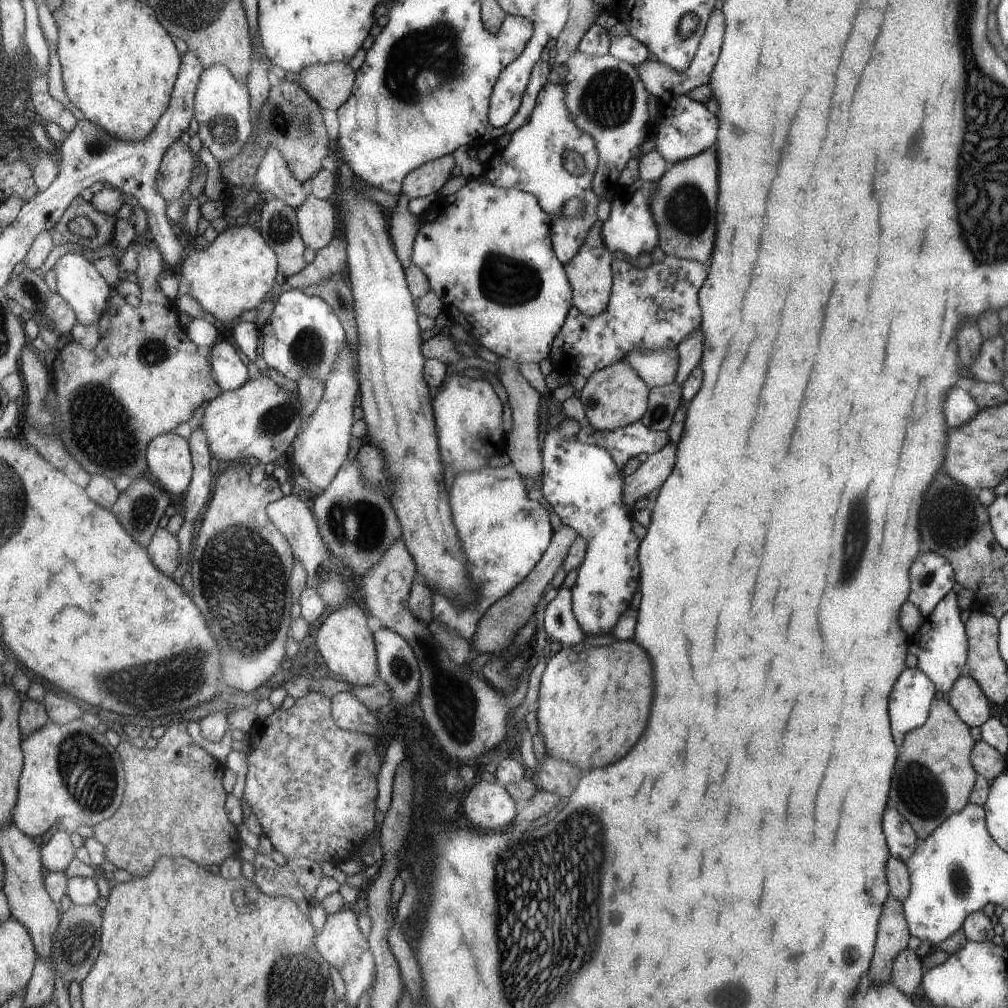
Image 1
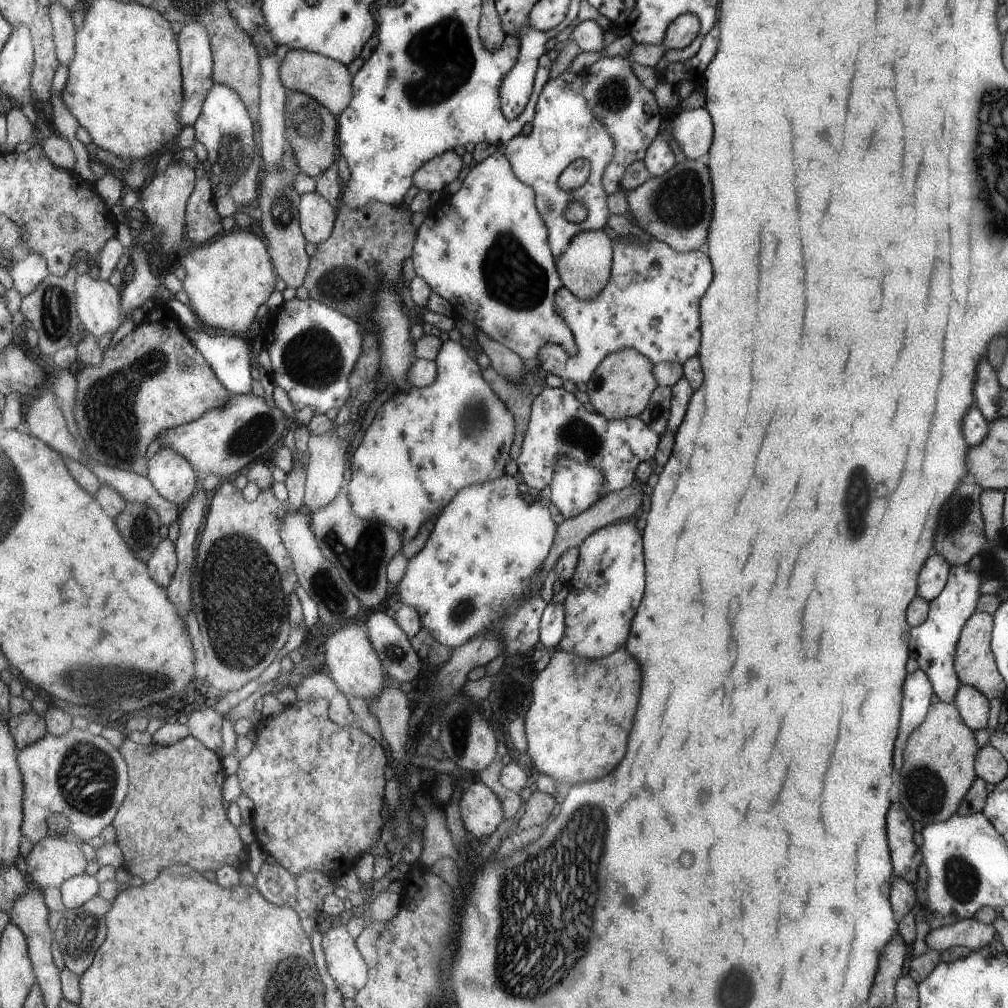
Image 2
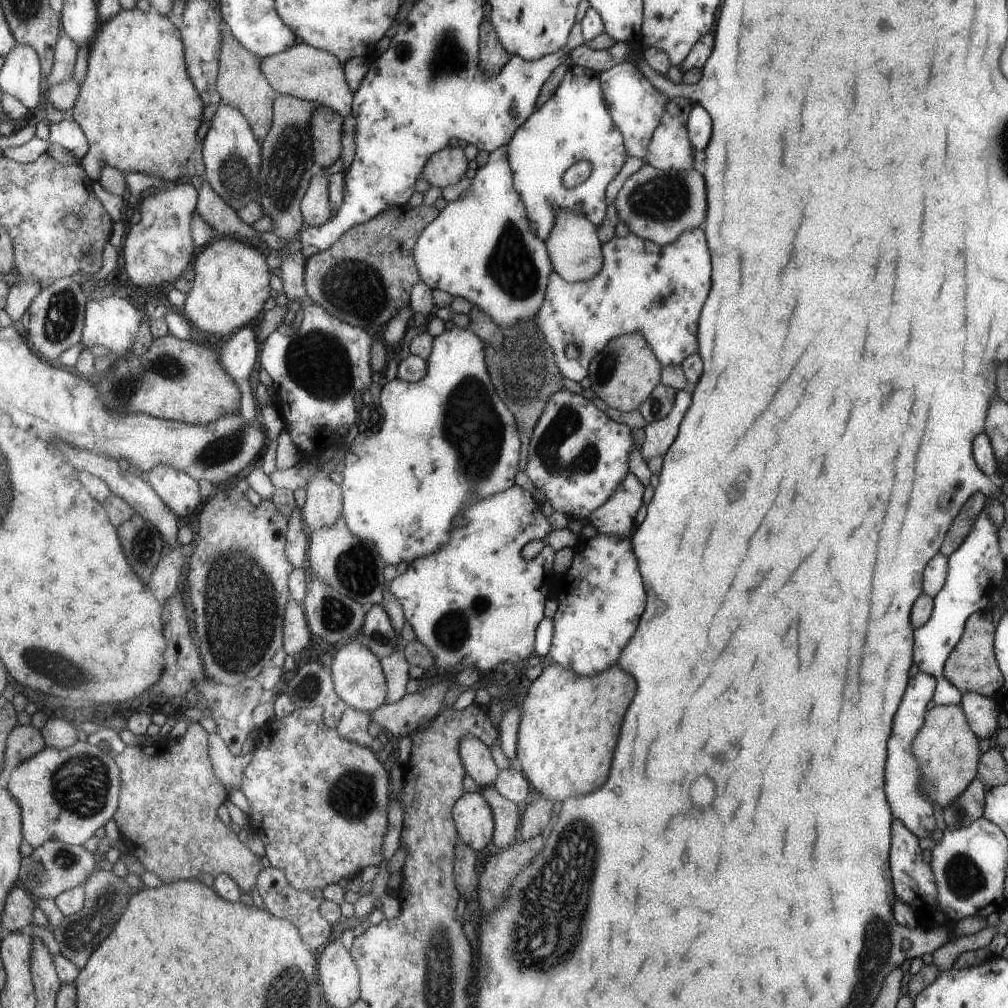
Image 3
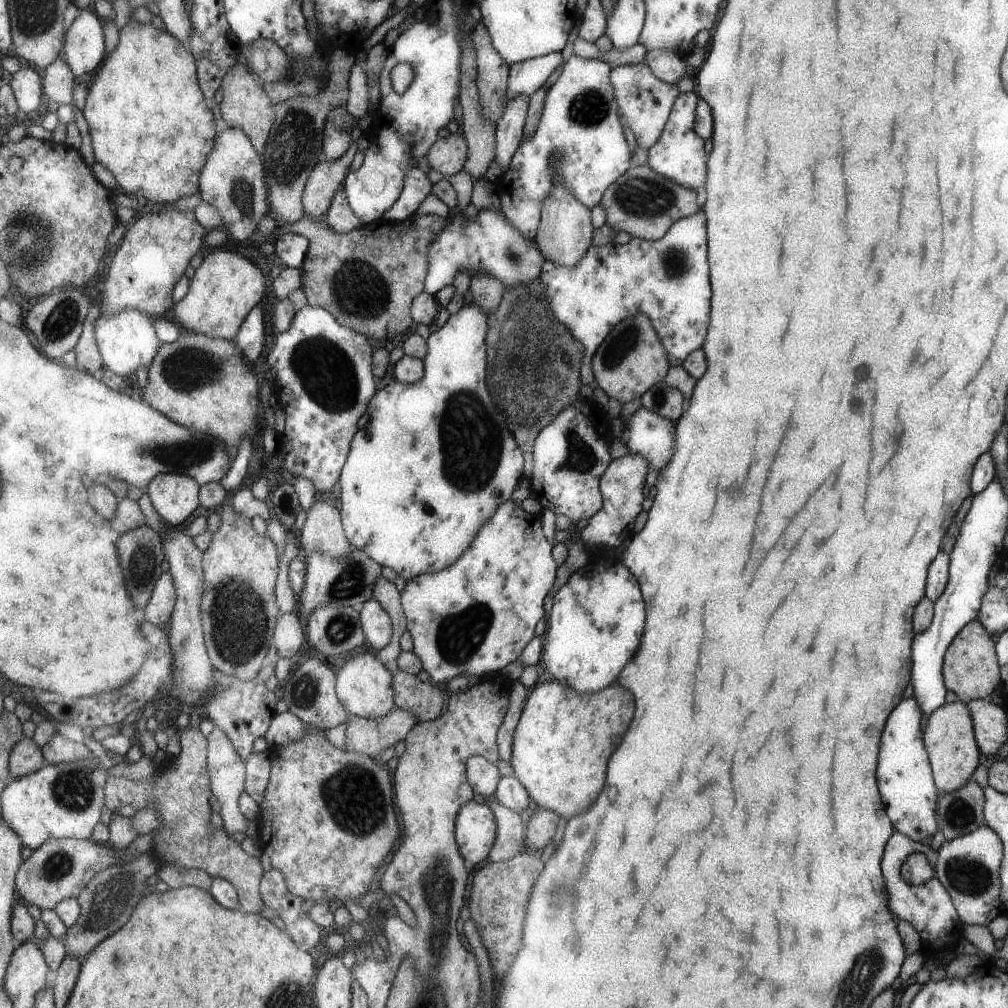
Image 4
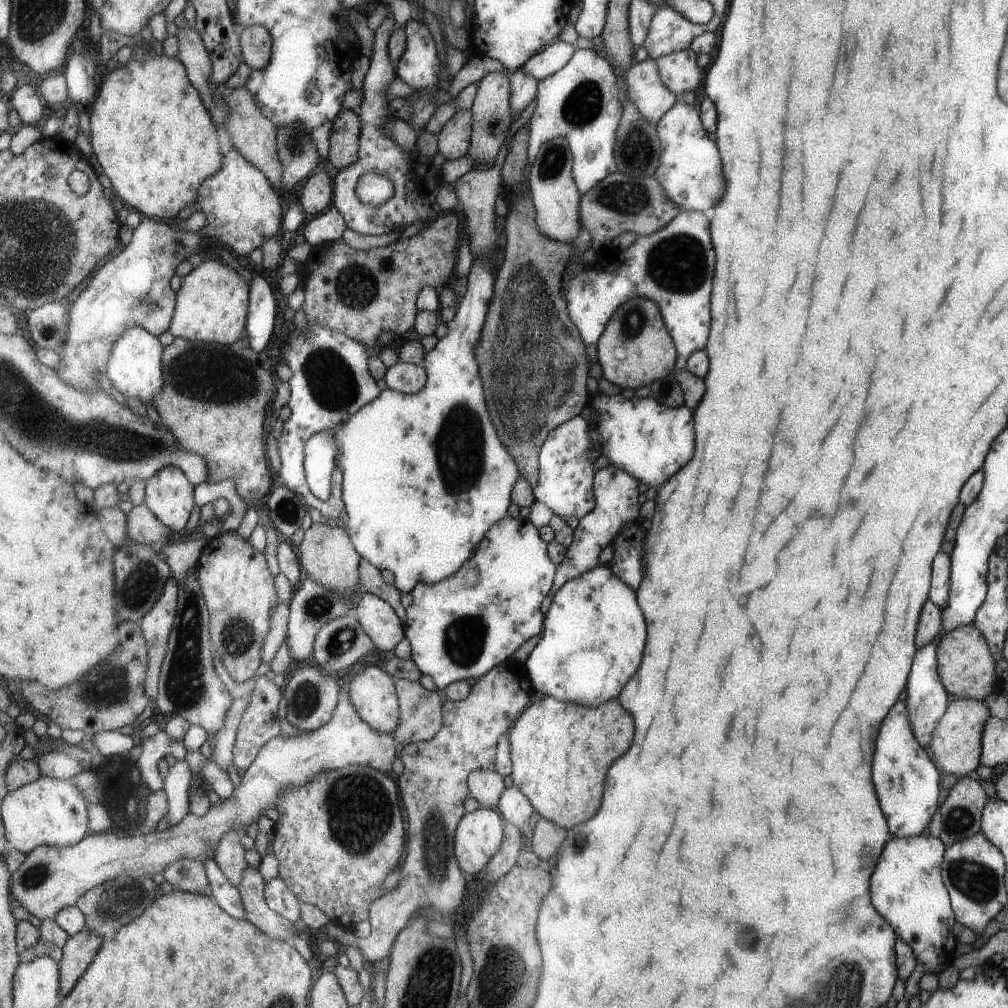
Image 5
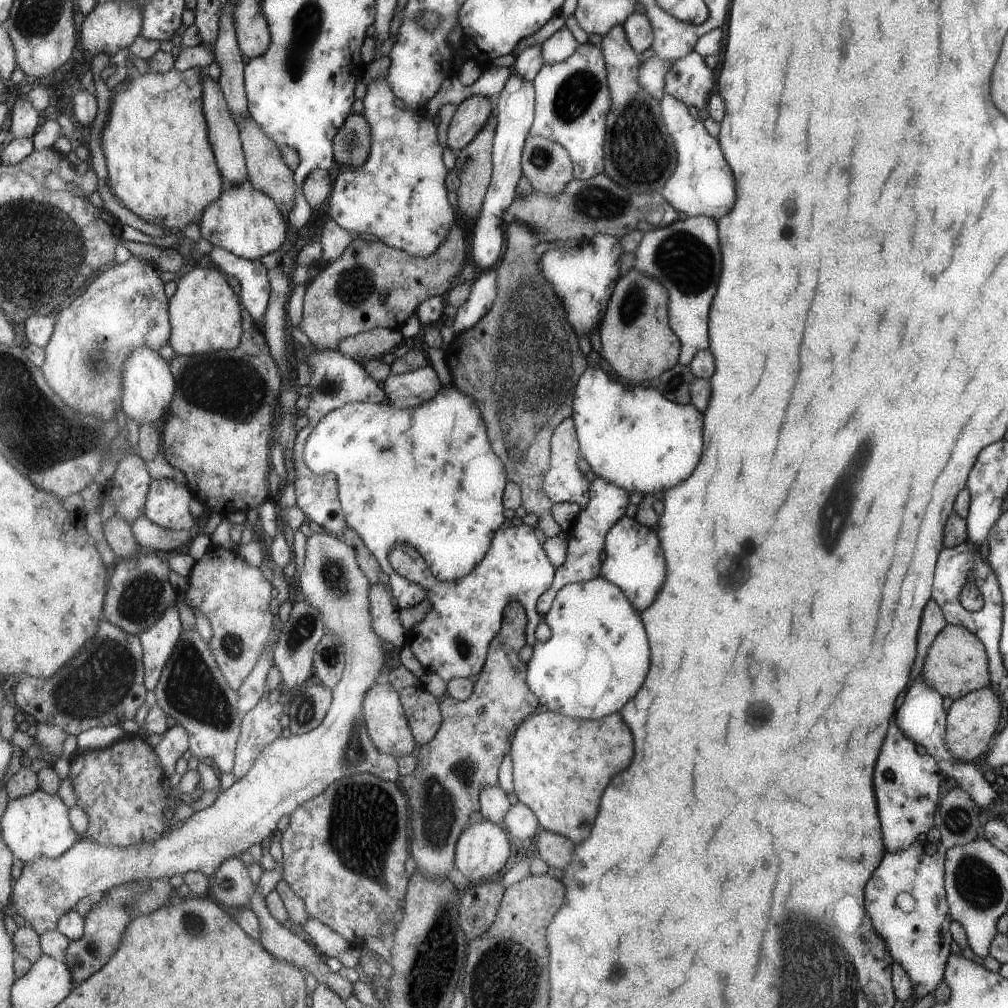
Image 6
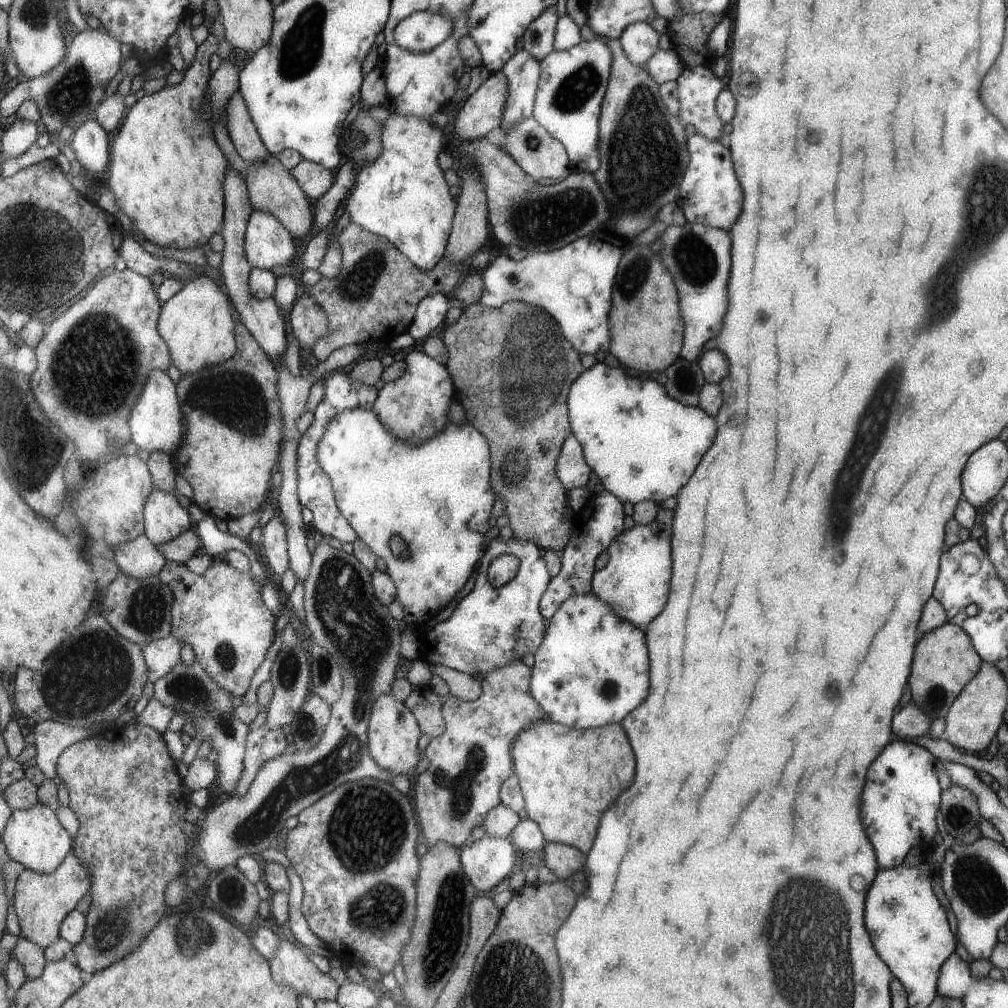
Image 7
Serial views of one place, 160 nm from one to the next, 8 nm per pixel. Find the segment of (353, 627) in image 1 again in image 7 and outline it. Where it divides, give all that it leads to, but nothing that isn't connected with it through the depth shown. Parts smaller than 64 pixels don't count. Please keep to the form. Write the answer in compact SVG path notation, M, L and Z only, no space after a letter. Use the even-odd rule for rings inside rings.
M381 695L373 704L371 718L368 720L368 749L383 770L395 775L413 774L415 764L419 762L419 750L417 750L417 738L421 736L420 725L411 709L403 702L387 695Z

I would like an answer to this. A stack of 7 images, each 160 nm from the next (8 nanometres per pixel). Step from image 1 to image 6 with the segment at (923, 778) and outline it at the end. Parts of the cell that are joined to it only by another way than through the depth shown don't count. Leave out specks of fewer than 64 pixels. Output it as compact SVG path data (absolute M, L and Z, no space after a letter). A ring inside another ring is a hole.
M991 684L969 691L951 703L949 709L946 710L947 730L944 739L954 759L971 763L979 756L979 752L985 754L987 746L990 746L989 740L997 728L997 721L1000 719L1000 708L1001 700L993 692Z

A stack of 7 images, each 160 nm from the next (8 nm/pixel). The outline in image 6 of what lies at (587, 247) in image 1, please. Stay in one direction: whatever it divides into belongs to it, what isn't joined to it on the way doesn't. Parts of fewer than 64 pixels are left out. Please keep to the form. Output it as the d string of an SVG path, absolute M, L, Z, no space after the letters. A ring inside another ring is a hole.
M542 136L525 137L520 165L529 184L547 196L558 195L573 178L567 151L555 140Z

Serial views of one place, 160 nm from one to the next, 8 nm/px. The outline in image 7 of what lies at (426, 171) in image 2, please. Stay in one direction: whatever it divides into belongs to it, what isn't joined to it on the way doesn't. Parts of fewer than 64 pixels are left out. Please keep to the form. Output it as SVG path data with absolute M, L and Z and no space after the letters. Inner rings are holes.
M499 70L490 73L488 78L459 104L460 109L456 112L453 124L454 132L459 142L484 137L489 130L499 126L507 91L508 82L506 81L506 76Z

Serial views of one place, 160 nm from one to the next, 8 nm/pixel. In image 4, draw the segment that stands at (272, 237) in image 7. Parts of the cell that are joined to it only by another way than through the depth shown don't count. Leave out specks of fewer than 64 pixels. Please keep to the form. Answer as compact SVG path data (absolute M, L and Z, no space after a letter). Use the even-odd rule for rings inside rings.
M221 126L216 147L209 155L200 176L201 200L219 209L226 225L226 233L237 240L245 240L256 235L258 223L269 210L269 196L265 192L265 176L262 158L251 141L240 129Z

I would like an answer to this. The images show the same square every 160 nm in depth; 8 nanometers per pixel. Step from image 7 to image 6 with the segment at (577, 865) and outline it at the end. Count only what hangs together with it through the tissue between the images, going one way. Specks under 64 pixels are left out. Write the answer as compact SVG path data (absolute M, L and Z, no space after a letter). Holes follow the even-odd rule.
M543 829L536 832L537 841L534 842L532 854L545 862L547 867L563 870L571 860L573 842L567 837Z

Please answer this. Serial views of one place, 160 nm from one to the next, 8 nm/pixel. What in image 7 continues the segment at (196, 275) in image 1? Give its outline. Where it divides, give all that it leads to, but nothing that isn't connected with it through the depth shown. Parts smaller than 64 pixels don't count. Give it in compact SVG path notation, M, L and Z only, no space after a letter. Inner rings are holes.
M205 275L185 284L183 290L162 306L159 330L169 345L172 364L182 375L192 375L210 365L227 362L236 355L236 317L232 303L218 277Z

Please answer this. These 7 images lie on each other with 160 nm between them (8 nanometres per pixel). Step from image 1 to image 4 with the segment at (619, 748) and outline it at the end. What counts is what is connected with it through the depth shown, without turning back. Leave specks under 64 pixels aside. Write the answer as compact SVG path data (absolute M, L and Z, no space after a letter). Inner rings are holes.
M553 678L550 682L536 684L528 691L520 719L514 728L509 761L513 776L523 785L539 809L553 811L566 820L585 812L603 788L607 758L621 742L631 716L633 696L619 686L605 688L605 692L578 693L563 686L561 682L555 682Z

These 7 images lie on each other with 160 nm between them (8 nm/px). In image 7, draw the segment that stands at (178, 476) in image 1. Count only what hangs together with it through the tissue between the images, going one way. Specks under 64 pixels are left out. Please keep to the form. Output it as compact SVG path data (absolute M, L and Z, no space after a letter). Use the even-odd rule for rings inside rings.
M155 489L145 510L146 535L156 544L168 543L193 528L189 510L171 493Z

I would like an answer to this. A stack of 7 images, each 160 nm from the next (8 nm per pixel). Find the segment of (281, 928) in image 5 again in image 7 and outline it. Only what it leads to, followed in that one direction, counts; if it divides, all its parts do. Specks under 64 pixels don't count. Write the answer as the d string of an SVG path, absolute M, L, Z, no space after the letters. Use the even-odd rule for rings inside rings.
M278 940L277 951L268 960L272 980L287 985L299 995L305 994L315 1001L335 1001L339 987L327 973L321 973L304 955L287 940Z

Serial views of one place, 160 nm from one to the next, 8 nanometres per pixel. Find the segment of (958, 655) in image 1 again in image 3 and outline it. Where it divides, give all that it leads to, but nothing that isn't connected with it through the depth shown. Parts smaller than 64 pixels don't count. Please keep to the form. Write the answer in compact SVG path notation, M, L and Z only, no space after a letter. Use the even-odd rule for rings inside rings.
M985 506L978 512L964 542L948 556L947 578L939 594L932 598L932 611L927 622L913 632L917 636L917 648L913 648L913 662L919 671L936 680L933 691L935 705L958 705L963 694L944 677L944 662L956 646L969 615L988 606L990 592L1003 578L1006 564L998 547L998 528L990 521Z

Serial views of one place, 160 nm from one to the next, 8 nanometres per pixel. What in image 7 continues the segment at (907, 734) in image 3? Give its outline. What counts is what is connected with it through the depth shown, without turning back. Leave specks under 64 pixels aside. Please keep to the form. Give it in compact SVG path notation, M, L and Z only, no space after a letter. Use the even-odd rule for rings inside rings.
M906 739L890 740L889 748L873 760L865 792L861 792L861 824L877 848L877 864L881 869L899 866L913 846L921 847L935 836L935 818L939 808L939 784L935 758L924 747Z

